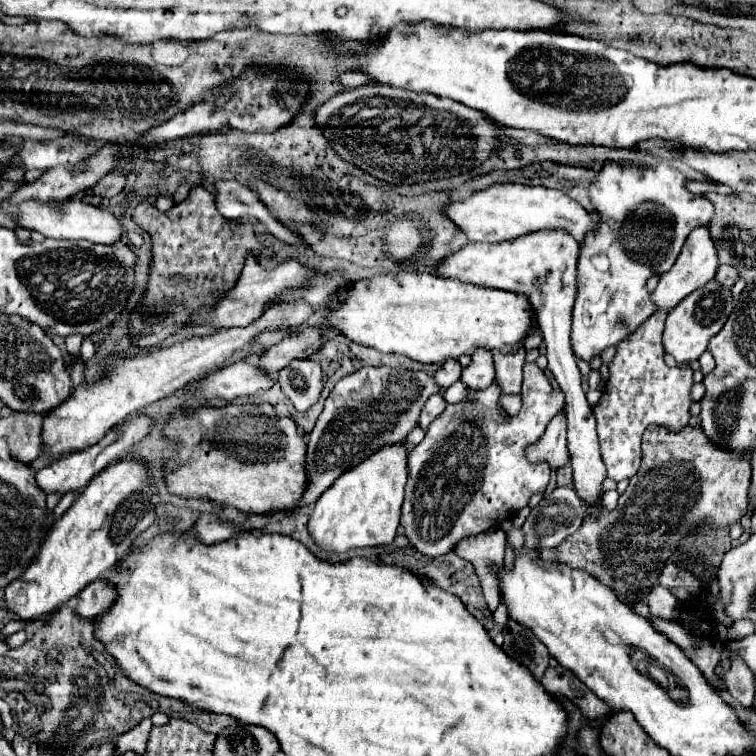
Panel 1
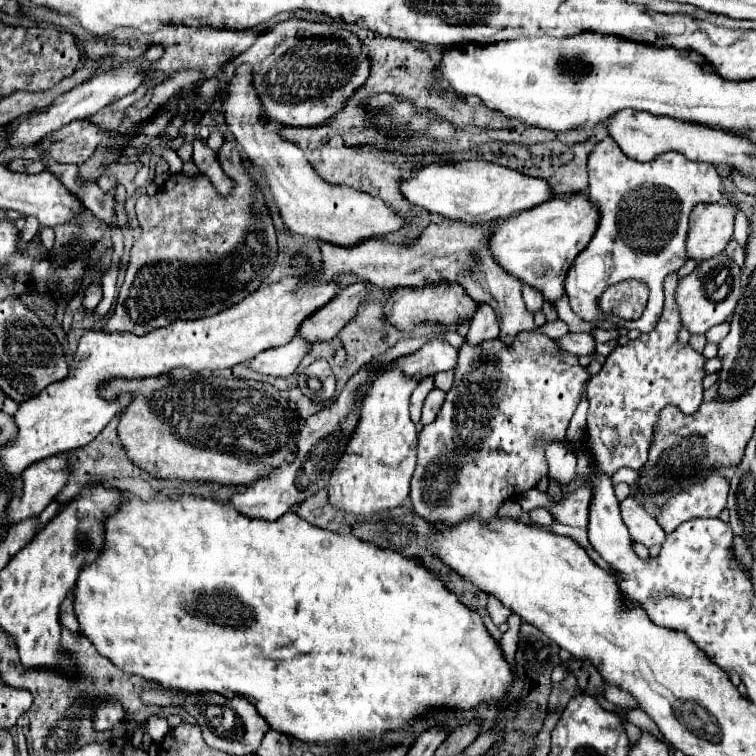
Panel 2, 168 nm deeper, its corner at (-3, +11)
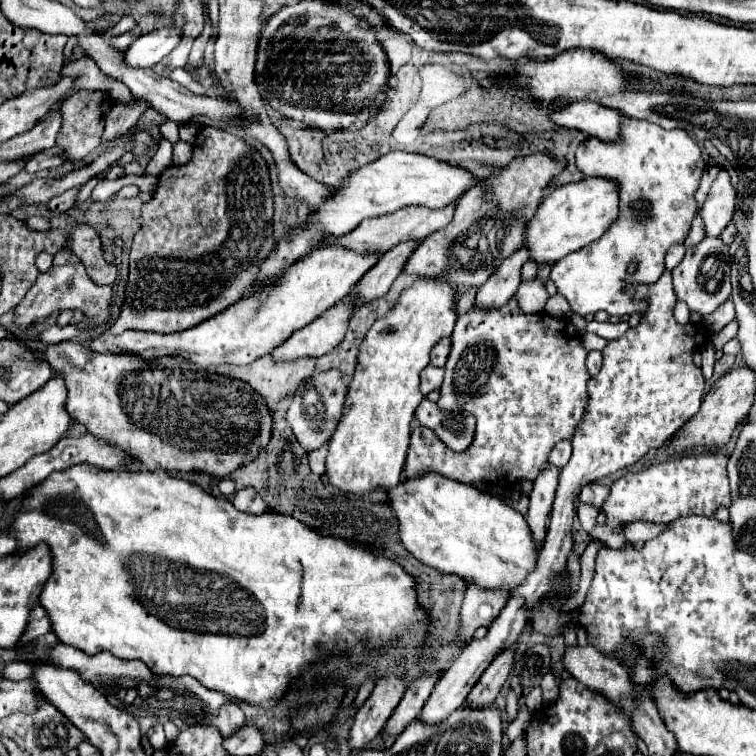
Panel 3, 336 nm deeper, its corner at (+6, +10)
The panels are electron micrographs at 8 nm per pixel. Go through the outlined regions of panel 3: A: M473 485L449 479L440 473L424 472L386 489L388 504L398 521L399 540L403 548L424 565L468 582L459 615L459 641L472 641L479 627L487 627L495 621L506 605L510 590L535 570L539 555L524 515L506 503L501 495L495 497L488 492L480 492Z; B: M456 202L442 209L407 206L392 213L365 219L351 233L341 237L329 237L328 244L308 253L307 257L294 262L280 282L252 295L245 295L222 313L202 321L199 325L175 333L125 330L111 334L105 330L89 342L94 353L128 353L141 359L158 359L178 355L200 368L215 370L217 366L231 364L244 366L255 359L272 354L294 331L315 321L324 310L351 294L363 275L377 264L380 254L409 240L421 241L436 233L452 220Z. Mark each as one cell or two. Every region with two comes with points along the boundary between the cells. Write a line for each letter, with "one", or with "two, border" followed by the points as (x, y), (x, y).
A: two, border (468, 582), (474, 581), (487, 589), (503, 585), (509, 590)
B: two, border (328, 244), (337, 243), (357, 252), (377, 252), (379, 254)

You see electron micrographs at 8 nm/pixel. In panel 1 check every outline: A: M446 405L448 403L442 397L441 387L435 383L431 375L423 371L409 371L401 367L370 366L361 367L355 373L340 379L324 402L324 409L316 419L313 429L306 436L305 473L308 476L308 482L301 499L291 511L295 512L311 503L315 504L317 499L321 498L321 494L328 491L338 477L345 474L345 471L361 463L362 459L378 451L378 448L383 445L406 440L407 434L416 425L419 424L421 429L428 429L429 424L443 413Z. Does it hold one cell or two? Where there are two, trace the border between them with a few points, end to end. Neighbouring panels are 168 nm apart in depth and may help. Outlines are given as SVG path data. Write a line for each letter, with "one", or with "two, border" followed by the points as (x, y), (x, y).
A: two, border (440, 393), (436, 392), (424, 403), (417, 419), (418, 423)

